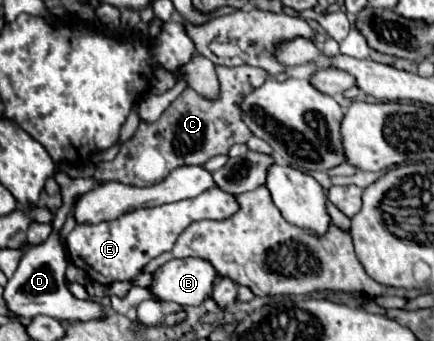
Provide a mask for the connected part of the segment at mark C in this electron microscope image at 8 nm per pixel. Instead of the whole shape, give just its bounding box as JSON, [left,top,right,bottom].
[94,64,288,186]

